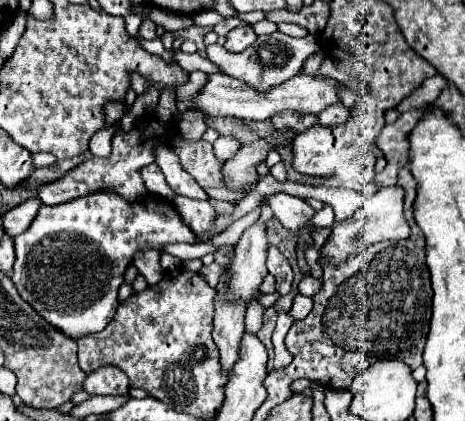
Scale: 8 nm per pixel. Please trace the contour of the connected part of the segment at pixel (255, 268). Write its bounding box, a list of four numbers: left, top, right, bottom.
[229,204,273,300]

